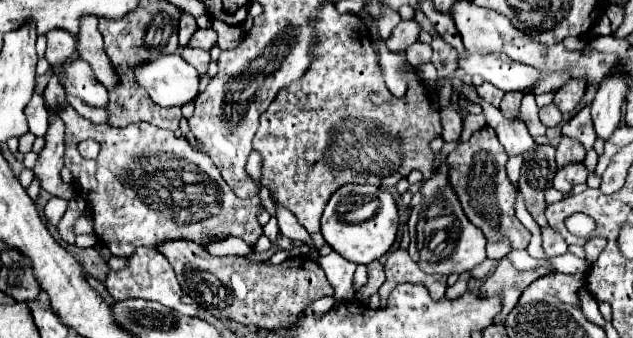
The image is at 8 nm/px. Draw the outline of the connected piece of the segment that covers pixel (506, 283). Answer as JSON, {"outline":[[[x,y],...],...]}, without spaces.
{"outline":[[[503,258],[495,270],[495,274],[483,282],[481,286],[481,294],[483,296],[493,296],[499,294],[503,298],[503,310],[501,314],[495,318],[495,322],[501,322],[507,318],[507,314],[513,310],[513,306],[517,304],[521,292],[535,282],[537,278],[549,274],[551,268],[533,268],[533,270],[517,270],[507,258]]]}

